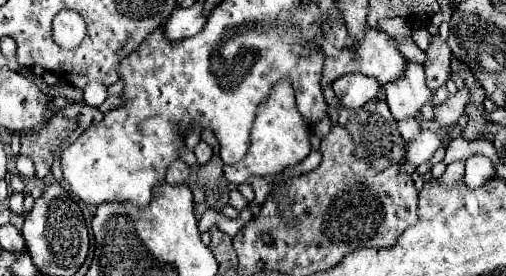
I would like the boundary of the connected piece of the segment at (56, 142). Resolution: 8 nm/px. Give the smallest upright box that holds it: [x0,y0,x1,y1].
[20,113,78,179]

